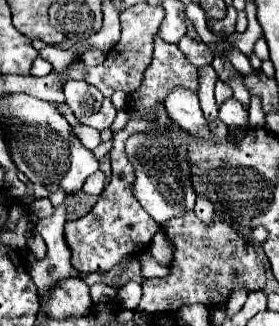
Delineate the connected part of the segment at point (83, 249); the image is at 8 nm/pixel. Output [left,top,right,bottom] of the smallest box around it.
[65,105,173,273]

